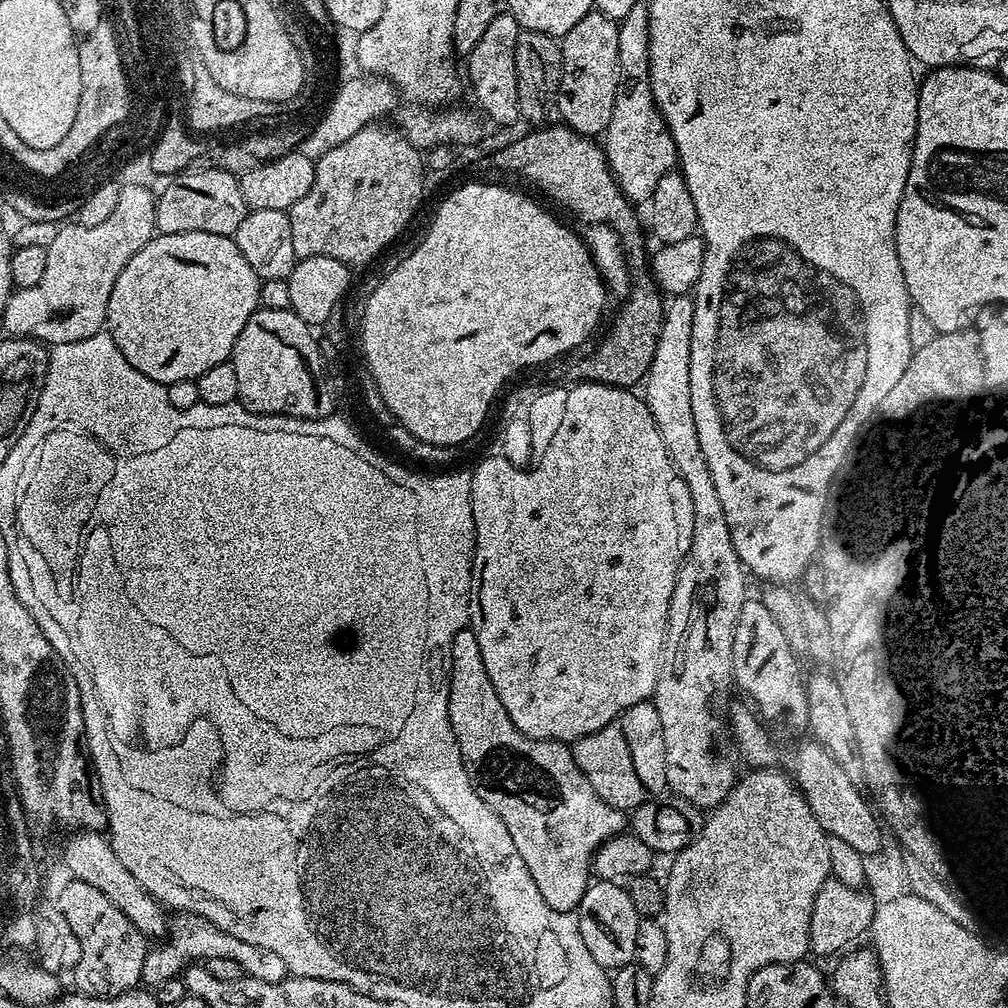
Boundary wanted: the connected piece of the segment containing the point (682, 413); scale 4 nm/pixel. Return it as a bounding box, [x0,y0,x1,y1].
[642,294,708,480]

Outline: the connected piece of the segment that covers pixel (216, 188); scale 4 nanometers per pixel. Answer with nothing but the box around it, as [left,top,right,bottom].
[156,167,250,237]

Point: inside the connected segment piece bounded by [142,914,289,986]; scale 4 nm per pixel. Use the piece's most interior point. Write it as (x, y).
(192, 937)

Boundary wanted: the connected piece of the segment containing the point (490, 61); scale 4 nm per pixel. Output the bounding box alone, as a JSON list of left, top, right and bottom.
[467,14,522,124]

